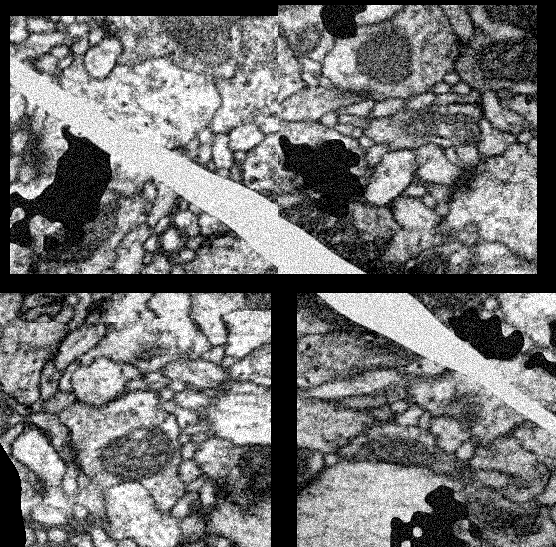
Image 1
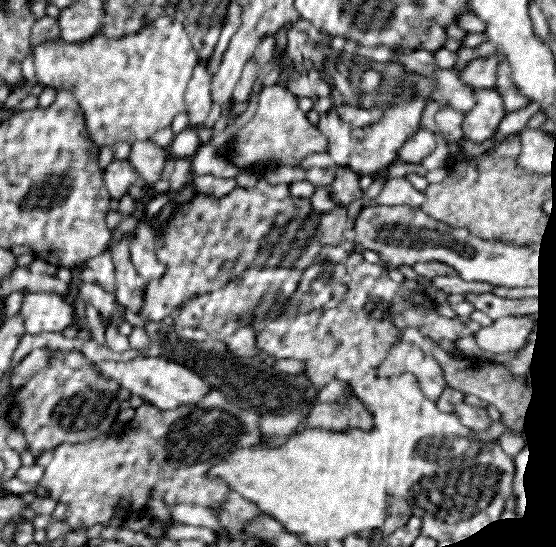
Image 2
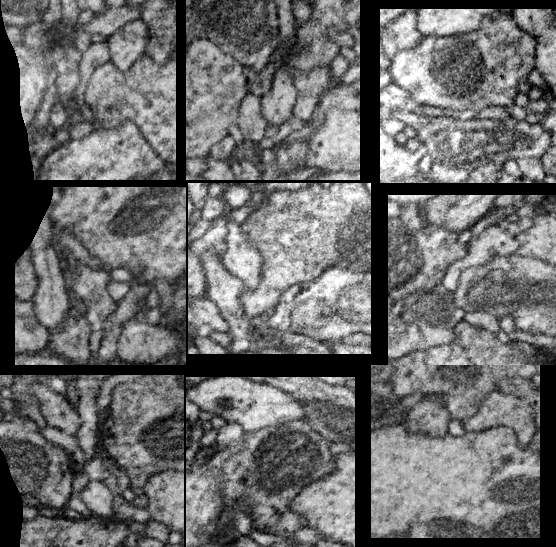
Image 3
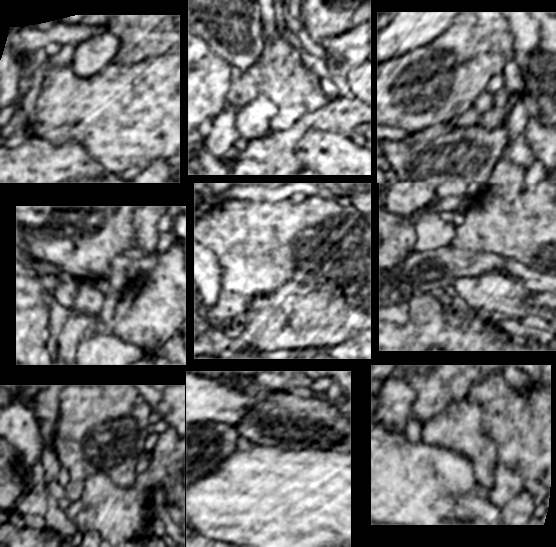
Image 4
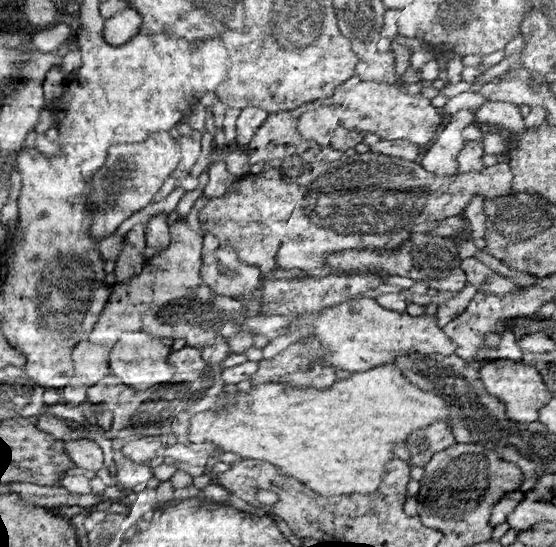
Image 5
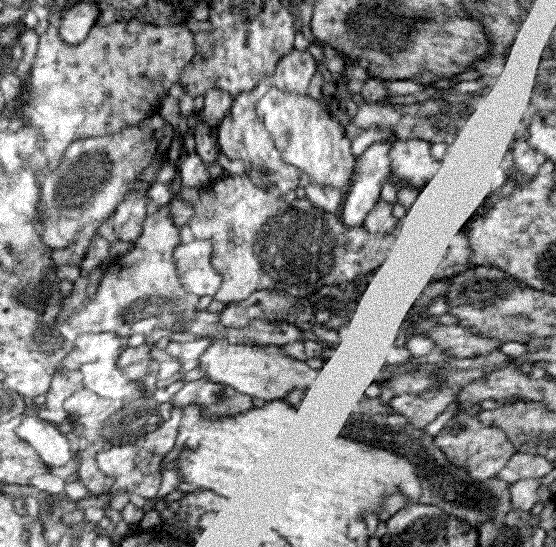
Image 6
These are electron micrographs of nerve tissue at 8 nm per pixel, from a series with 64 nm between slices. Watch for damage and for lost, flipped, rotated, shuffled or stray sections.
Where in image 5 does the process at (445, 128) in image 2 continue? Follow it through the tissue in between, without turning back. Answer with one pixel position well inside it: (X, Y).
(535, 119)

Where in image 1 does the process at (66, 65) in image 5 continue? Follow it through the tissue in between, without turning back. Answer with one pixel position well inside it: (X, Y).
(48, 64)

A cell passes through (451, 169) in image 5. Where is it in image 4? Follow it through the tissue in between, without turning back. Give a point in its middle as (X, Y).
(414, 192)

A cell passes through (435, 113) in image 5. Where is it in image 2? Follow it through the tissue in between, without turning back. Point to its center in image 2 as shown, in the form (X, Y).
(279, 132)

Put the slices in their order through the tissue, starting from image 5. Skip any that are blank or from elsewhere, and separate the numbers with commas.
5, 6, 1, 4, 3, 2

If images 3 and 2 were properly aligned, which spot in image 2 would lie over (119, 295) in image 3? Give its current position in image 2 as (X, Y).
(28, 271)

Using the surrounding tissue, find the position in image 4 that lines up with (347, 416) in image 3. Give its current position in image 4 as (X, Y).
(272, 417)

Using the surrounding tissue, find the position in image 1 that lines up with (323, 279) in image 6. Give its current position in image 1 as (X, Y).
(388, 258)

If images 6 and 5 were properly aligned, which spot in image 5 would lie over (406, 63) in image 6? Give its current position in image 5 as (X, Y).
(478, 38)

